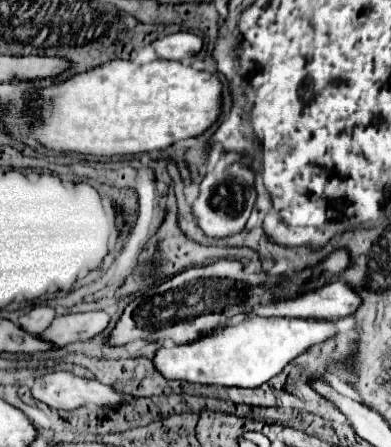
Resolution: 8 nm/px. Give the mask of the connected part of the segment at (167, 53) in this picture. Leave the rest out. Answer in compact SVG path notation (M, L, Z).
M177 32L155 40L151 46L163 60L183 60L191 58L201 50L201 38L191 32Z

